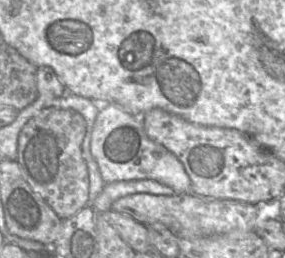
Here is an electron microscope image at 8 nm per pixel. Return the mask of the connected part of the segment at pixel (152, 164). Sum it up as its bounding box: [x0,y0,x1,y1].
[90,103,191,194]

